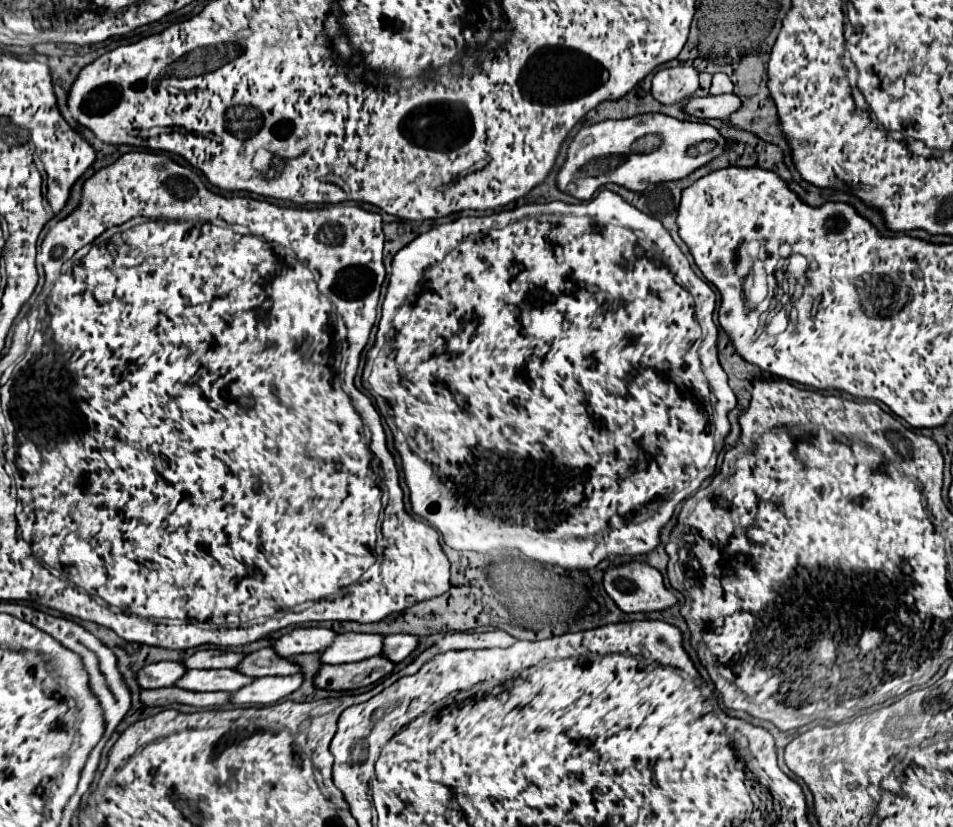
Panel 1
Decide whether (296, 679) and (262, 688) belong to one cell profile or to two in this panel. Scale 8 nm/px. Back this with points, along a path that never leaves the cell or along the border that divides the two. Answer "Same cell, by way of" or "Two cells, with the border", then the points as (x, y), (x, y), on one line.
Same cell, by way of (280, 687)

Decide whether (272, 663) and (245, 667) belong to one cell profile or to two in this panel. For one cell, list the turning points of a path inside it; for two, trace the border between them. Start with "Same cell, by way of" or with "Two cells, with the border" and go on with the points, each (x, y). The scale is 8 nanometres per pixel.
Same cell, by way of (264, 670)

